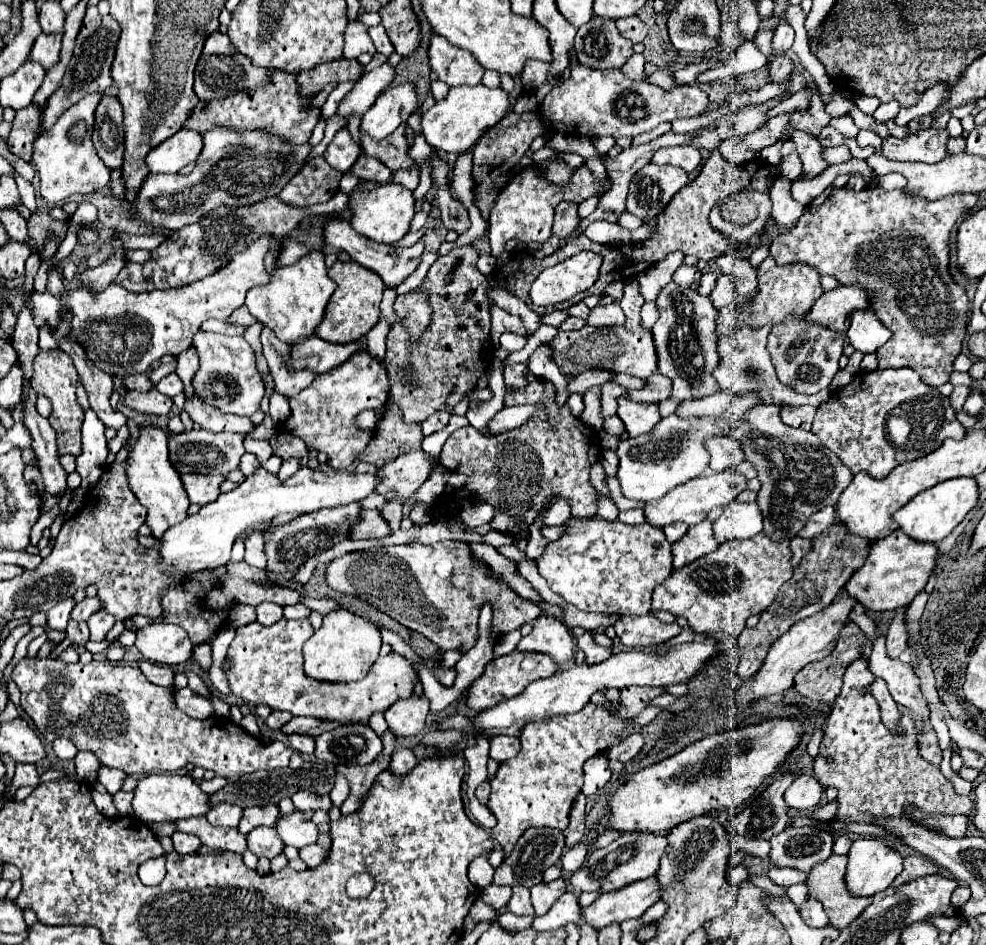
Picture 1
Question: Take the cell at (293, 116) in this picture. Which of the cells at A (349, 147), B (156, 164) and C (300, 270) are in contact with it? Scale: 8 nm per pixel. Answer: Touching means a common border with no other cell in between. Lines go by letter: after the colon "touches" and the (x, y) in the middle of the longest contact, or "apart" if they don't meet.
A: apart
B: touches (193, 130)
C: apart

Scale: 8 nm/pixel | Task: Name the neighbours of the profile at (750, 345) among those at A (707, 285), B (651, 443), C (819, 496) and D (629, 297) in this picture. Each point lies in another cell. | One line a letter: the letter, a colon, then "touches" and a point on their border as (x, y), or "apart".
A: apart
B: touches (754, 393)
C: touches (773, 403)
D: apart

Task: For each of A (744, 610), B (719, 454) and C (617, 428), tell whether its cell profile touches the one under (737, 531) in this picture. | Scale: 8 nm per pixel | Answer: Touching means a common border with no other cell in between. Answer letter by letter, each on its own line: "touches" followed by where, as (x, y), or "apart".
A: touches (741, 539)
B: apart
C: apart

